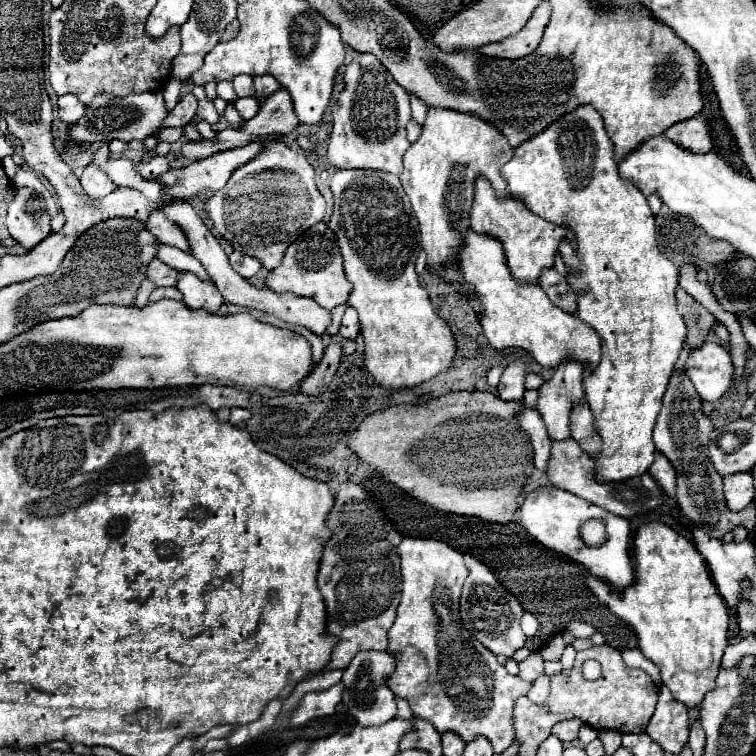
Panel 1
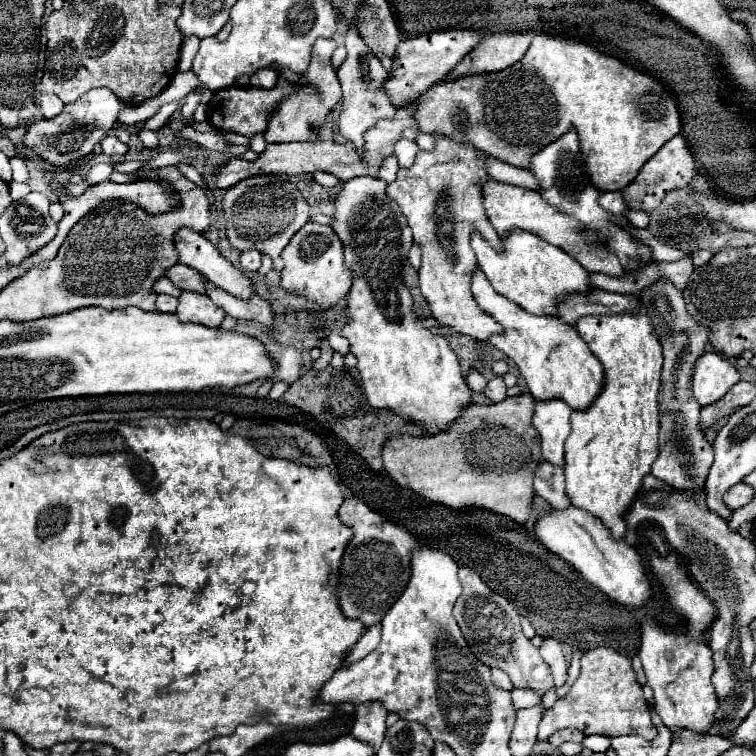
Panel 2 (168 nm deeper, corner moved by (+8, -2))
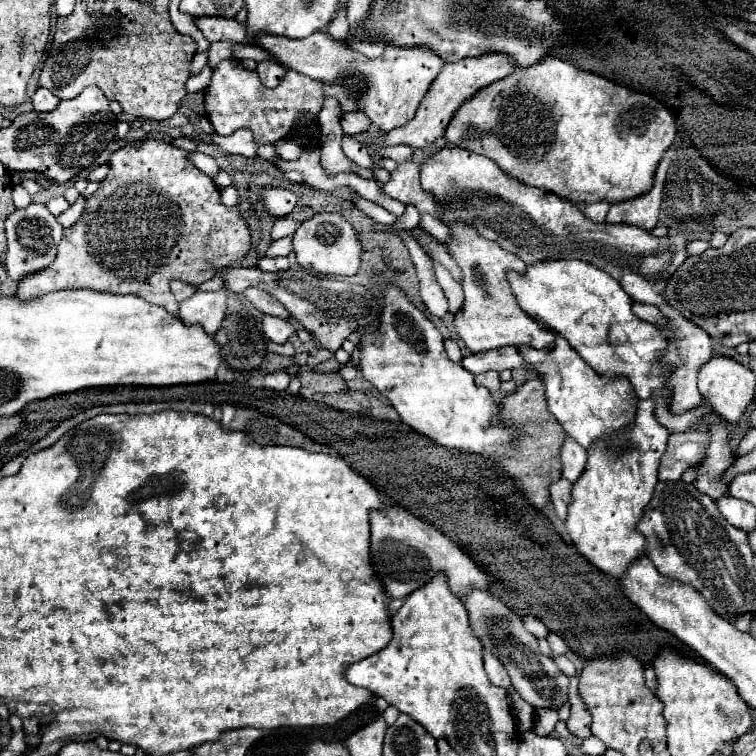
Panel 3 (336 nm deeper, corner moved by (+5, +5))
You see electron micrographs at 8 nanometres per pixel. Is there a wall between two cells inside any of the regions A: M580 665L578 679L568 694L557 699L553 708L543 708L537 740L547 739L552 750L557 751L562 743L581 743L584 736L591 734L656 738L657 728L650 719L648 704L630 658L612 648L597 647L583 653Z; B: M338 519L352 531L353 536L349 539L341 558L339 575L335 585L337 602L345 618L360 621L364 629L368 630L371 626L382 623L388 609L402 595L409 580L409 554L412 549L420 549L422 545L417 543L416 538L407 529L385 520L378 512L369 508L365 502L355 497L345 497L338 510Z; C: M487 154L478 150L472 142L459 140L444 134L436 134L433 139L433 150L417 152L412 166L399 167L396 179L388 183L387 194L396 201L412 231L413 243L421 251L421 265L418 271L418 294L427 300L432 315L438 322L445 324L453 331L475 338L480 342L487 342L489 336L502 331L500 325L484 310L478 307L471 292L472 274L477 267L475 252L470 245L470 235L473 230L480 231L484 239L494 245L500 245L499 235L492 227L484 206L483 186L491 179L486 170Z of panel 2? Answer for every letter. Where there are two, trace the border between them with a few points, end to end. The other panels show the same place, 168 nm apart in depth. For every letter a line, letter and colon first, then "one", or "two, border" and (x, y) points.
A: two, border (585, 735), (576, 727), (563, 727), (554, 731), (547, 739)
B: one
C: one

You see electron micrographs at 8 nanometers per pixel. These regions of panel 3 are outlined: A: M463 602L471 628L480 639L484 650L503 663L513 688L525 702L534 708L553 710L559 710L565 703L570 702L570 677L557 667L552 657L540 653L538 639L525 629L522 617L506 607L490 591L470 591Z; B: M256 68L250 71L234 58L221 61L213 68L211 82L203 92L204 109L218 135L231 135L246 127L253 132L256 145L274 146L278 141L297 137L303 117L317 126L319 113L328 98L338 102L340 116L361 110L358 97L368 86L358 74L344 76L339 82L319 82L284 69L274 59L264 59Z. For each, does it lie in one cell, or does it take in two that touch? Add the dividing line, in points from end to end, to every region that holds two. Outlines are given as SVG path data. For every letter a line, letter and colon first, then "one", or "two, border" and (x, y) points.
A: one
B: two, border (256, 70), (257, 78), (265, 86), (270, 87), (279, 84), (286, 70)

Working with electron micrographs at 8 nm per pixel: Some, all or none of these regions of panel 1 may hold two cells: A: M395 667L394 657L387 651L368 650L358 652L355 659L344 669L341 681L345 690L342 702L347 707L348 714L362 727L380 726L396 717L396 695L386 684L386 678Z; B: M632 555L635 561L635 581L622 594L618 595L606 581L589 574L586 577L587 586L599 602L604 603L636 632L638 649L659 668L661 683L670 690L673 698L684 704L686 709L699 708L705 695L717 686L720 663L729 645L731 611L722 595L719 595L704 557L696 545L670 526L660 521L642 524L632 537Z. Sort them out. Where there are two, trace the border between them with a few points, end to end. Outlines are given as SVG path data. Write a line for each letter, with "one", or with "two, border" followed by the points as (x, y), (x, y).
A: one
B: one

